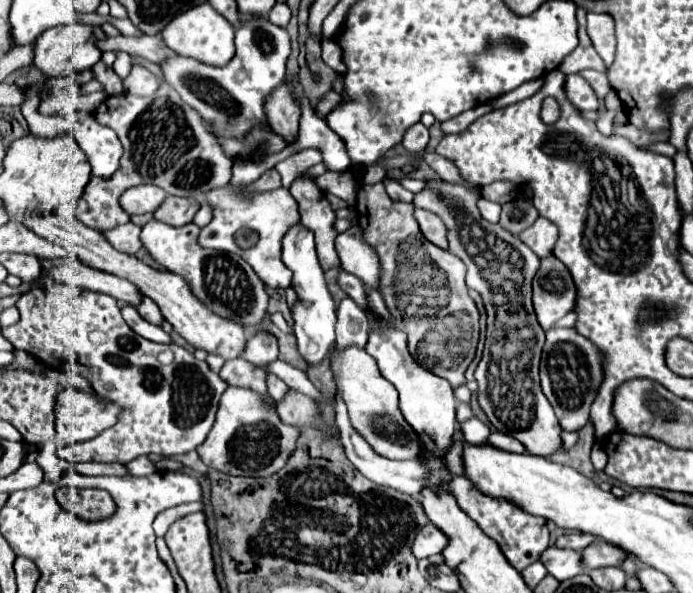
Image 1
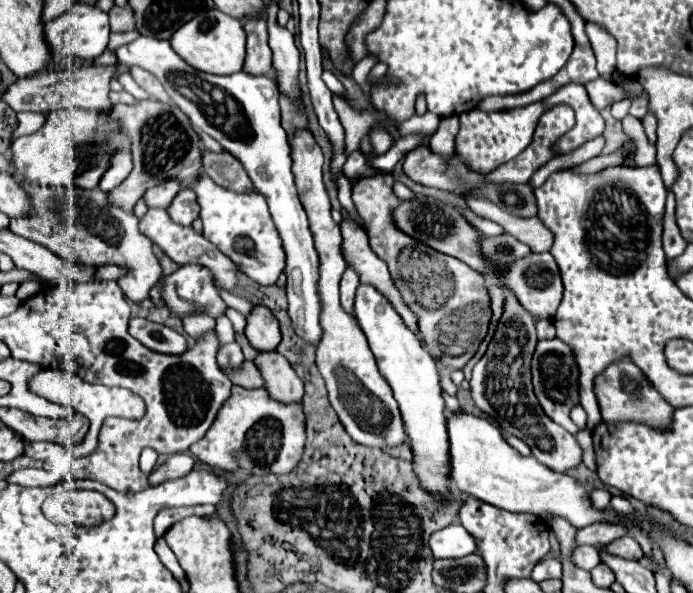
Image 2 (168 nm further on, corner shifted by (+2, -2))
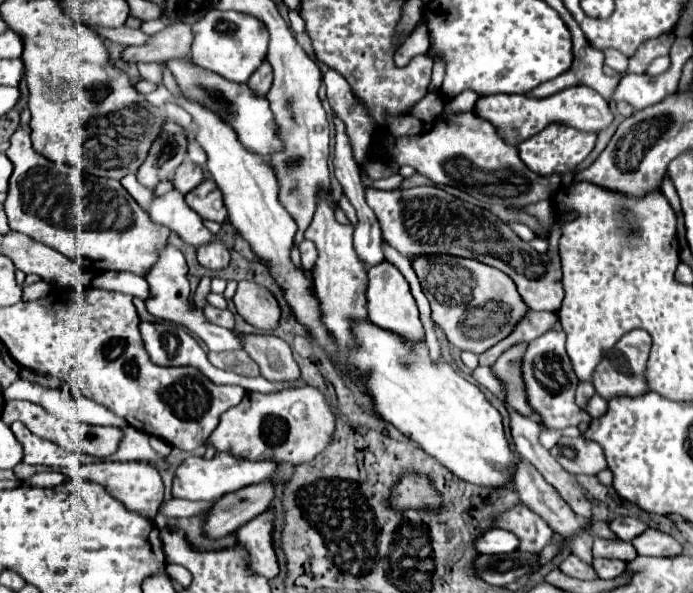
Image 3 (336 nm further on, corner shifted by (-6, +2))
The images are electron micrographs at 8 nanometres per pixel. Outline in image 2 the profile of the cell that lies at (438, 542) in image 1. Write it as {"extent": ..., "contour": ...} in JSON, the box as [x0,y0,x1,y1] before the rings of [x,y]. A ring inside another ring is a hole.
{"extent":[429,524,477,558],"contour":[[[451,524],[431,534],[429,548],[435,558],[461,558],[477,550],[475,540],[461,524]]]}

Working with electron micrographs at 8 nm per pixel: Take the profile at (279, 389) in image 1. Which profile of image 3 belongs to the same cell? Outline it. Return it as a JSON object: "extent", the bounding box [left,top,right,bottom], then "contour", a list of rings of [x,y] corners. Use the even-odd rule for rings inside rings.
{"extent":[209,352,259,376],"contour":[[[209,352],[209,362],[221,370],[231,370],[241,376],[259,376],[259,366],[243,352]]]}

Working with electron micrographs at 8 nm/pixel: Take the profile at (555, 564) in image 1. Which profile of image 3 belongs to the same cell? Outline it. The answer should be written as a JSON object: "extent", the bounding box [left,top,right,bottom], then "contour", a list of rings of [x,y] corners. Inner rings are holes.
{"extent":[593,538,637,562],"contour":[[[595,538],[593,540],[593,556],[595,558],[619,558],[623,562],[631,562],[633,558],[637,558],[637,550],[633,548],[631,542],[625,540],[601,540]]]}

